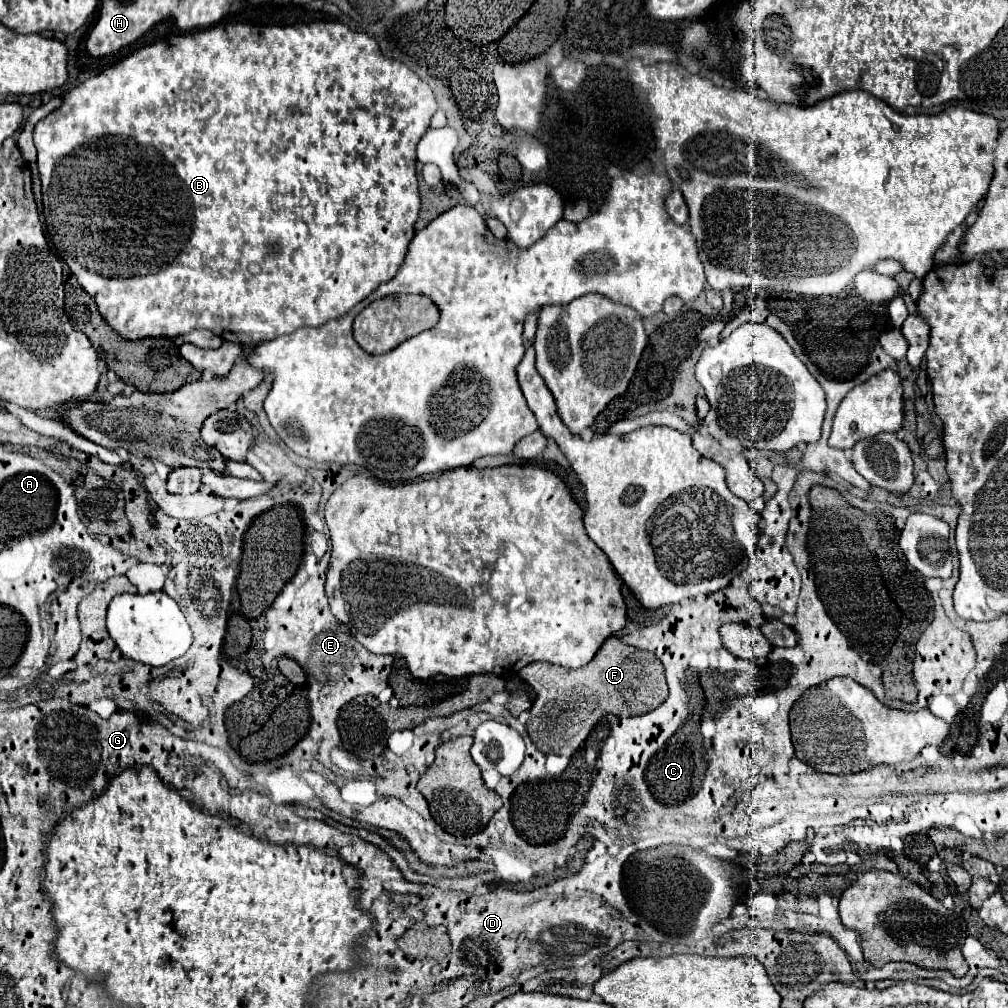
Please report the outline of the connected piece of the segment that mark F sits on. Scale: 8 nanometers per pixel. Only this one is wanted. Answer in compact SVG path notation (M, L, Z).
M614 635L604 641L596 657L586 667L566 669L552 663L530 663L520 671L520 677L538 693L526 721L532 743L542 753L556 753L564 757L574 755L580 741L590 735L602 715L642 715L658 707L668 695L664 667L658 657L650 651L628 647Z

